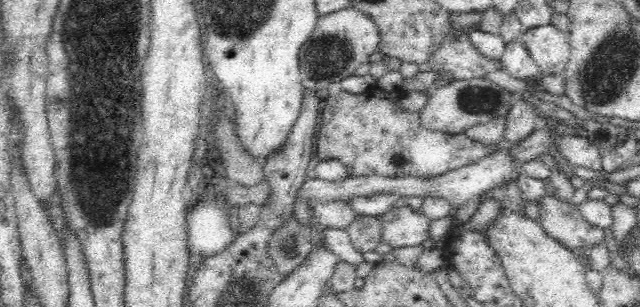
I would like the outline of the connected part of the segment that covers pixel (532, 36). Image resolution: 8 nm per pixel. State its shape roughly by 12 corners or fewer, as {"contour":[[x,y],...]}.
{"contour":[[553,24],[535,26],[523,43],[541,74],[563,74],[568,36]]}

